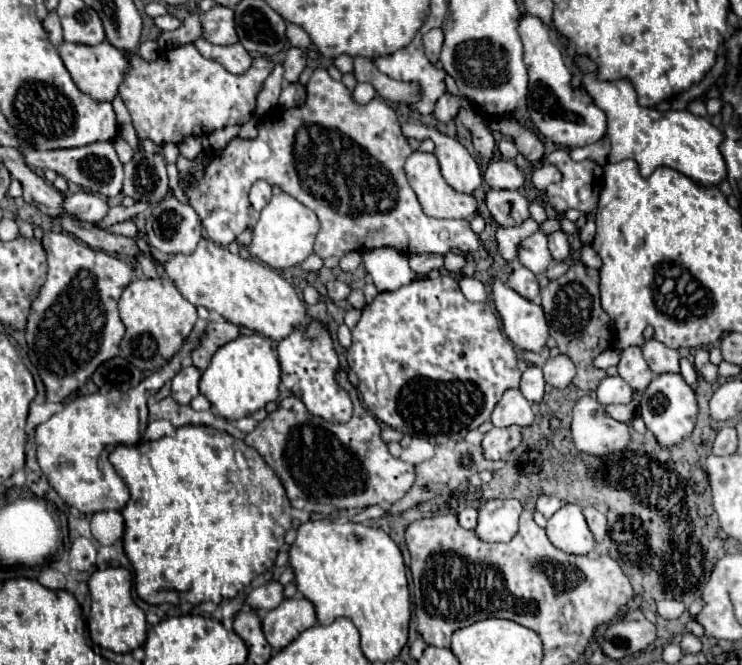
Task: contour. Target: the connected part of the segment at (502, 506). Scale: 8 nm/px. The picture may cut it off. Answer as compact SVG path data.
M488 500L478 510L474 532L484 542L508 542L518 532L520 512L518 500Z

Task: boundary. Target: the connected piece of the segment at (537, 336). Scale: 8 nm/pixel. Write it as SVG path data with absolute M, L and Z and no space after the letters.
M492 278L492 300L514 346L532 352L540 352L546 346L548 326L540 304L522 298L498 278Z

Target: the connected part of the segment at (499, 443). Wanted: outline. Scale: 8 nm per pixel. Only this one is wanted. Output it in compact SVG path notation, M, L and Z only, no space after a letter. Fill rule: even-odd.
M508 426L508 428L492 428L484 434L482 448L484 458L488 460L502 460L508 452L512 452L522 440L522 428L520 426Z

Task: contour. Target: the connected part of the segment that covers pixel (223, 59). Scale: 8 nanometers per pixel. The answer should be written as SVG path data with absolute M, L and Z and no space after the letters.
M204 38L196 40L194 44L198 46L198 50L204 58L216 60L218 64L222 64L232 74L244 74L252 66L252 56L246 52L246 48L242 44L214 46L214 44L206 42Z

